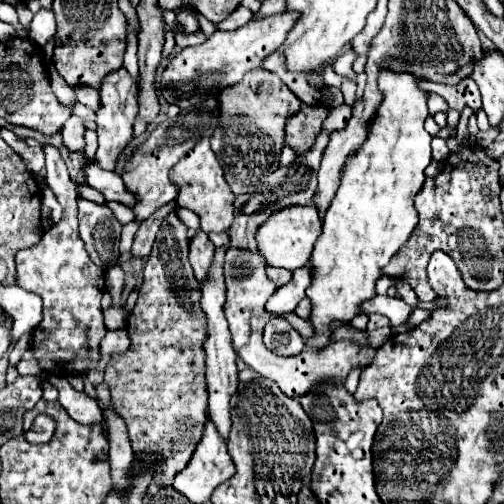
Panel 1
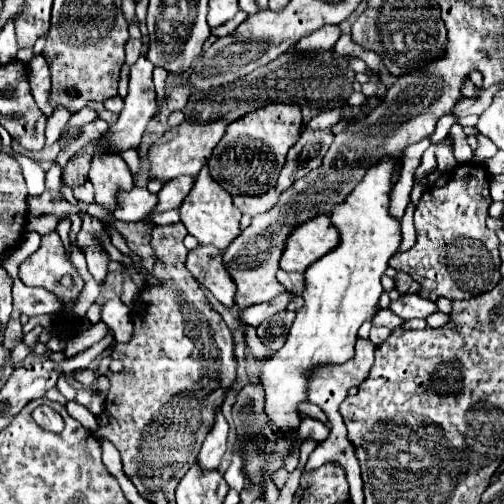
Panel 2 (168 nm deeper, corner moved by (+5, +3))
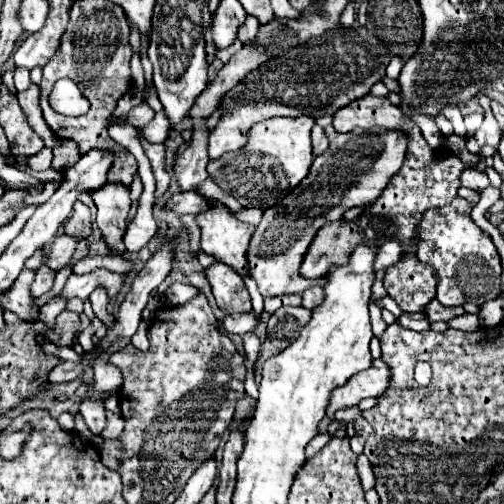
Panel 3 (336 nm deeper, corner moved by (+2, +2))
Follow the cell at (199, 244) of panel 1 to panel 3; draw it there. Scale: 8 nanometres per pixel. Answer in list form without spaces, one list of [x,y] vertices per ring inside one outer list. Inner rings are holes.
[[[214,263],[210,269],[206,269],[206,277],[212,285],[212,293],[216,297],[218,307],[226,315],[248,313],[252,309],[248,289],[242,277],[232,267],[224,263]]]

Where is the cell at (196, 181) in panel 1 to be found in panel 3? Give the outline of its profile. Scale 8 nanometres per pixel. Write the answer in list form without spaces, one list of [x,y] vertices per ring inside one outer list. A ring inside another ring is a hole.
[[[216,201],[210,213],[200,213],[196,219],[202,227],[200,249],[236,269],[238,275],[250,275],[246,251],[254,227],[234,221],[234,217],[226,213],[226,207]]]

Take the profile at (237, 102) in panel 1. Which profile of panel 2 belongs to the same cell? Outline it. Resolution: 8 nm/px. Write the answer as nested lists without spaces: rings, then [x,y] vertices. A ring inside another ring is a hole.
[[[269,102],[257,110],[247,112],[245,116],[233,120],[227,126],[221,144],[215,146],[215,154],[211,154],[207,162],[211,176],[233,196],[235,194],[253,196],[265,192],[277,180],[287,150],[299,138],[299,128],[301,128],[301,108],[297,104]]]

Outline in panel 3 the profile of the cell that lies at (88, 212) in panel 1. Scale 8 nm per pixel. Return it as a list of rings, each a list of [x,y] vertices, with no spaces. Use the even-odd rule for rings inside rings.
[[[102,289],[94,291],[90,295],[90,303],[92,303],[92,311],[94,311],[94,317],[98,317],[106,327],[112,327],[114,325],[114,315],[108,313],[108,301],[106,301],[106,293],[102,293]]]

